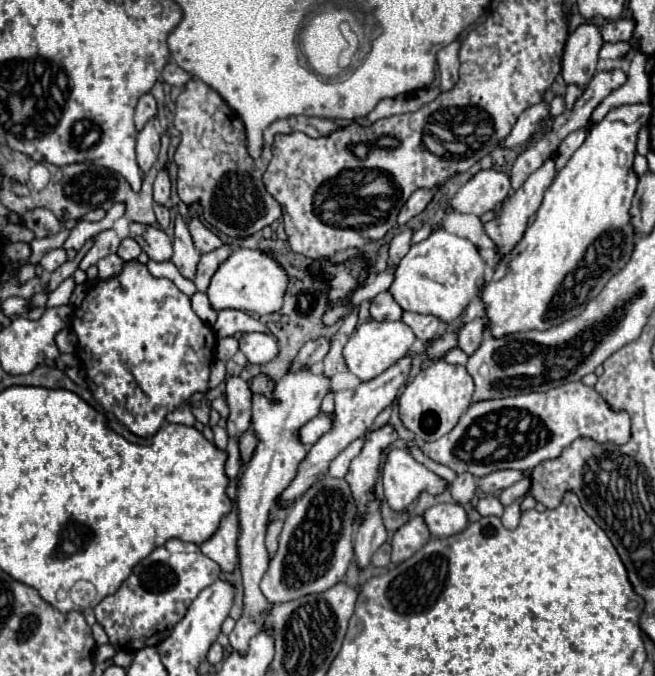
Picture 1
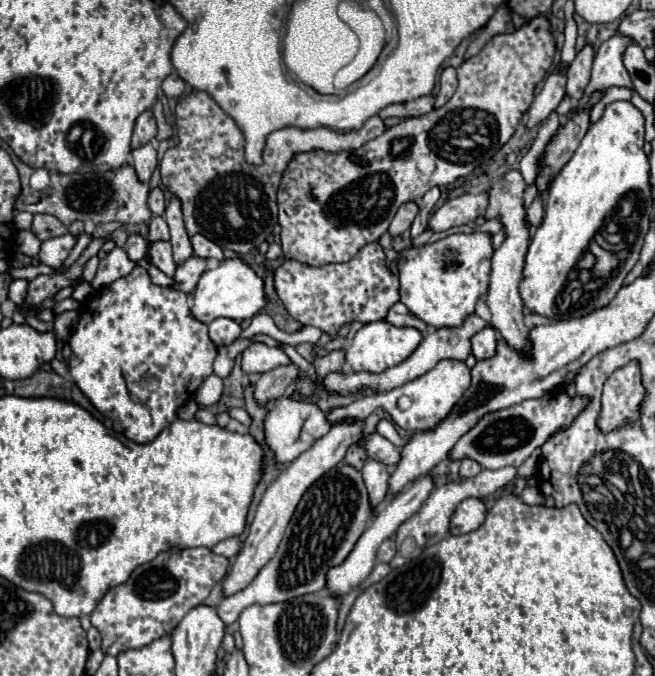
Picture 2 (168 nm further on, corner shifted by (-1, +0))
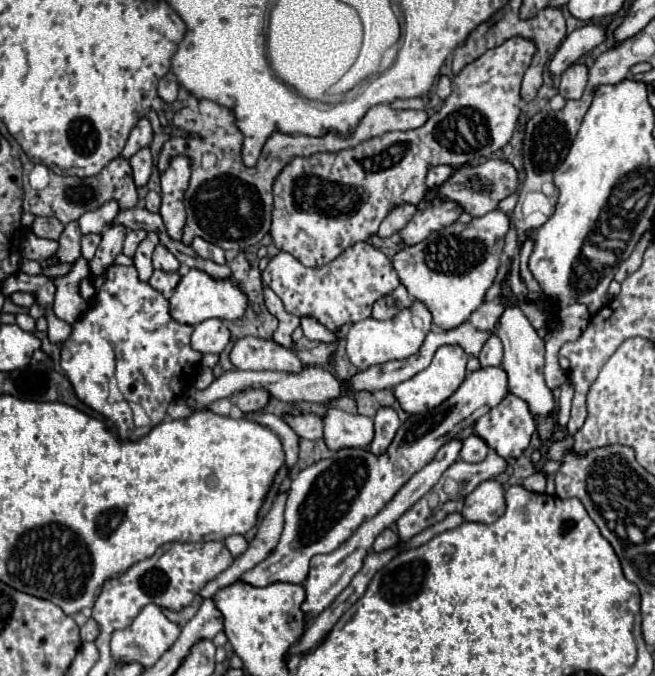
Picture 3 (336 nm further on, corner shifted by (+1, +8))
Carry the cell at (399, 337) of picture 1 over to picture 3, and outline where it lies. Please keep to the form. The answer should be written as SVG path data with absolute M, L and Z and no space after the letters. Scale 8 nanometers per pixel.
M414 301L412 307L400 311L394 319L388 319L388 321L362 319L362 321L354 323L348 331L348 337L346 337L348 359L358 369L368 369L370 365L394 361L394 359L406 359L406 357L418 353L430 327L432 327L432 317L420 301Z

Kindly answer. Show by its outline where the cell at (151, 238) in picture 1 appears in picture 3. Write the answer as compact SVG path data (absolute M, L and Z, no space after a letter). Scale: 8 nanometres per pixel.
M162 243L156 245L154 255L152 255L152 263L154 263L154 269L162 269L162 271L176 271L180 267L178 259Z

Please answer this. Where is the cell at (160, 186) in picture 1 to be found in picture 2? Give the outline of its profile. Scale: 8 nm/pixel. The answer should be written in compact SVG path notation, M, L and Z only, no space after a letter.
M152 189L150 195L148 195L148 207L154 215L162 215L164 213L164 207L166 207L166 201L164 201L164 193L160 189Z

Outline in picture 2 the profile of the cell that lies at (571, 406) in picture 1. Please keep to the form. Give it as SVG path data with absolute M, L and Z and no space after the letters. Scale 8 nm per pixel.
M558 389L546 393L540 399L528 399L522 401L520 405L500 409L500 413L488 413L476 423L474 429L470 429L456 443L456 449L452 449L450 457L452 459L472 457L484 469L502 469L506 465L520 467L536 447L542 447L550 439L550 435L554 435L560 429L568 429L572 417L576 417L580 409L584 409L584 397L570 399L562 389Z

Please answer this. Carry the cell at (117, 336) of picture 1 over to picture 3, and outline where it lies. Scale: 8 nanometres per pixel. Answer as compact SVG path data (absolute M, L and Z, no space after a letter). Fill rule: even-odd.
M112 265L108 269L106 283L98 289L96 301L90 311L72 325L70 337L62 345L60 365L65 375L68 375L76 395L80 401L90 405L100 415L114 421L120 439L136 441L144 437L154 425L158 425L172 399L194 383L194 369L202 361L202 353L192 349L190 335L194 331L192 325L182 325L170 317L168 299L158 293L150 283L138 281L138 271L134 265ZM96 349L106 349L114 353L114 375L118 371L118 389L124 395L124 401L140 403L148 417L152 419L152 427L134 427L130 415L118 415L114 411L116 403L108 403L108 377L104 375L104 363L108 363L106 353ZM126 363L128 369L122 369ZM116 413L116 415L114 415Z

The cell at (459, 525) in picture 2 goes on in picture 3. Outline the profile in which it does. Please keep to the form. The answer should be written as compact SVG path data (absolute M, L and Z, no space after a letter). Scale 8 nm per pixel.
M494 479L482 481L466 499L462 517L466 521L494 523L504 513L504 491Z

